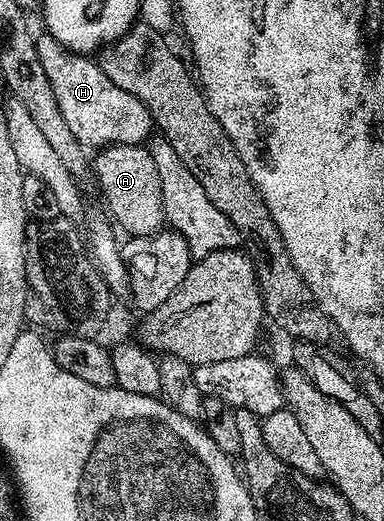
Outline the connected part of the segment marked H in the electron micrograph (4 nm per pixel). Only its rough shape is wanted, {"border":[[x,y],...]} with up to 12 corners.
{"border":[[36,37],[64,121],[81,145],[141,144],[147,106],[100,63]]}

